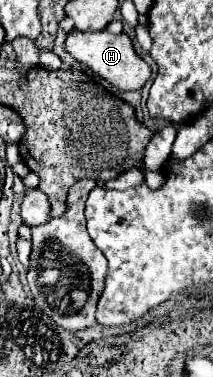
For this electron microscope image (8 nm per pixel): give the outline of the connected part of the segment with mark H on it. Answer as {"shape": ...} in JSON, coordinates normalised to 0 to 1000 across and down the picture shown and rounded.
{"shape":[[[338,82],[310,103],[310,135],[404,178],[423,178],[441,194],[488,204],[507,220],[526,220],[563,241],[648,241],[676,231],[676,220],[704,210],[714,183],[676,156],[648,151],[648,141],[620,125],[620,109],[592,88],[526,93],[507,82],[460,88],[394,88],[394,82]]]}

